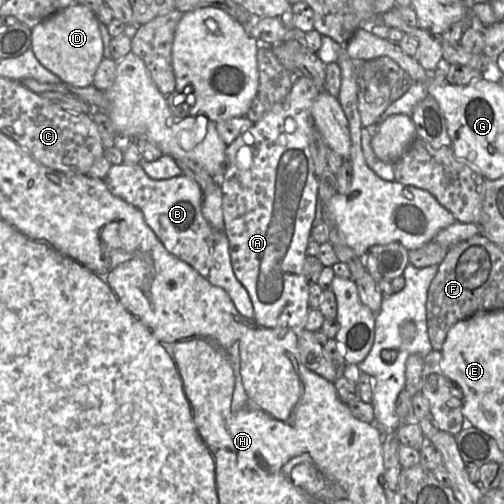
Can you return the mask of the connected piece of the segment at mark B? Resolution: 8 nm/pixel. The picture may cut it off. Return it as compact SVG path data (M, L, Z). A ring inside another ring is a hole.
M122 163L112 165L104 181L111 194L142 212L145 222L170 254L191 266L210 284L224 290L238 313L253 319L254 311L249 294L233 271L226 232L212 227L203 216L203 192L194 180L184 174L155 180L145 173L140 164Z

